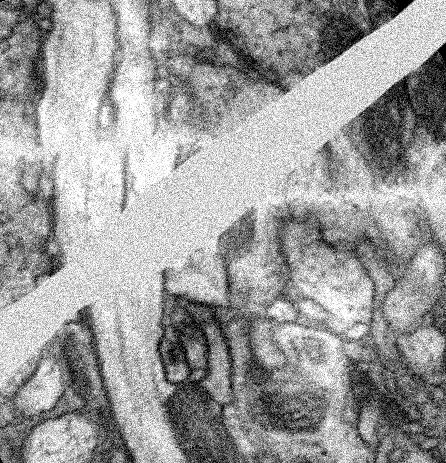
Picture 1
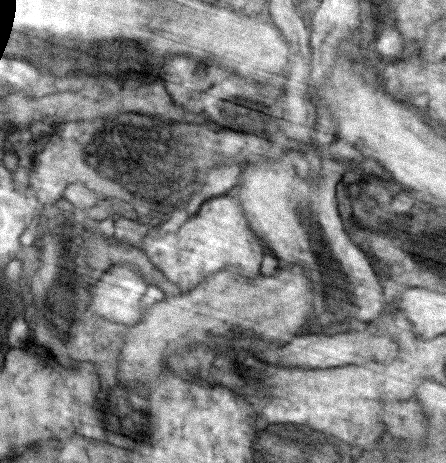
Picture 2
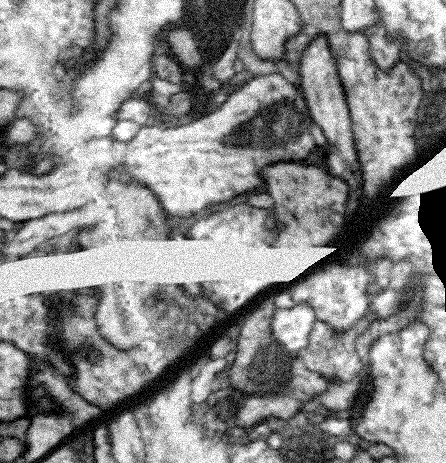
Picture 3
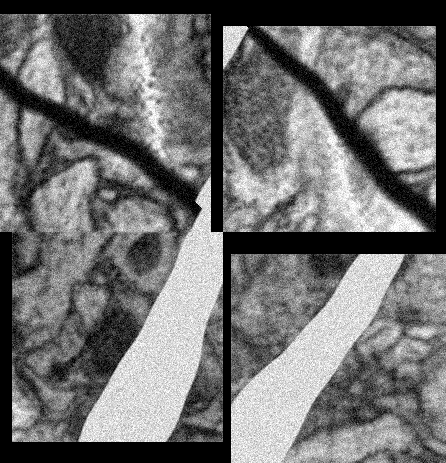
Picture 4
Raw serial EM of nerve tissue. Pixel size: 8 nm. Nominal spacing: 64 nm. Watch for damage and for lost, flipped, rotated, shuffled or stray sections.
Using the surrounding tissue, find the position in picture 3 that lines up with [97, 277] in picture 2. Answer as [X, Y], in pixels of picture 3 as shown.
[273, 358]

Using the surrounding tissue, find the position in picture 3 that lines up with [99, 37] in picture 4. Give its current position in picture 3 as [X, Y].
[212, 6]

